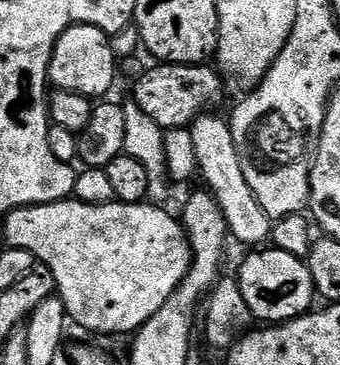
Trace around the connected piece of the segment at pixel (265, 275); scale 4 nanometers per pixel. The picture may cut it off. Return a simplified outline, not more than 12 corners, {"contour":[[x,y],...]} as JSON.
{"contour":[[254,249],[236,271],[253,318],[287,323],[315,306],[299,256]]}

